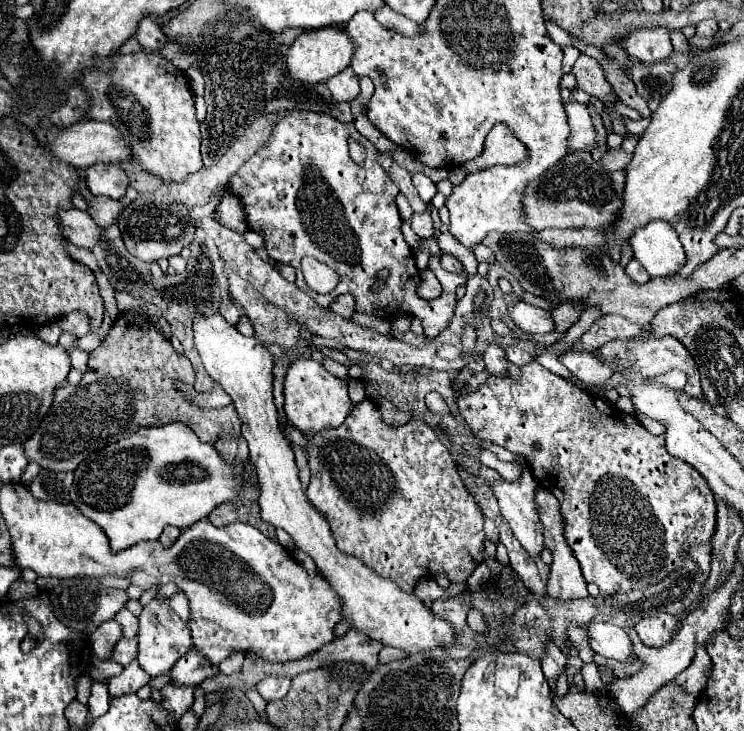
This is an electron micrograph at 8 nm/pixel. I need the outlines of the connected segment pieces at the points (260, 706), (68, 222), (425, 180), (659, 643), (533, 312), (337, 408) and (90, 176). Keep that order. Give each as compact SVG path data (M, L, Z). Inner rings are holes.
M252 687L248 689L249 692L246 692L246 696L253 704L255 710L260 715L263 715L266 710L267 702L257 693L257 690L255 687Z
M59 209L57 217L63 237L67 237L71 243L91 249L91 245L95 245L95 241L99 239L101 227L87 215L87 211Z
M415 173L415 175L413 175L413 185L415 185L419 197L421 197L425 203L429 203L429 201L433 199L433 195L437 193L435 183L433 183L427 175L423 175L423 173Z
M671 613L643 617L635 625L639 639L649 647L665 647L671 641L673 629L675 629L675 615L671 615Z
M515 301L509 309L509 317L515 323L517 329L521 329L523 333L539 333L539 335L547 335L553 331L553 319L551 313L547 313L545 309L533 307L529 303L523 301Z
M312 358L298 359L287 369L283 393L285 393L287 419L307 435L339 427L345 421L345 417L353 411L351 399L347 395L347 383L343 379L333 377L323 367L323 363Z
M95 163L85 169L85 181L93 195L107 195L121 199L127 189L127 175L117 165Z

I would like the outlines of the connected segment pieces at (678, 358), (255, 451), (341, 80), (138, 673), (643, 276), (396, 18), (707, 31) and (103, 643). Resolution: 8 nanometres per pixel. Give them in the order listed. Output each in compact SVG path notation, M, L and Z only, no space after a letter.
M671 335L665 337L633 337L633 339L617 339L617 341L609 341L601 347L601 353L605 357L615 357L617 361L623 361L625 365L631 365L631 369L643 373L645 377L659 377L669 373L669 369L679 369L683 373L687 373L687 385L683 387L683 393L687 393L689 397L701 399L703 391L701 391L701 381L699 381L699 369L691 357L691 353L685 349L685 345L681 341L677 341Z
M219 313L195 315L193 319L195 349L207 369L207 373L233 397L233 405L243 421L241 435L249 443L249 461L255 465L261 483L261 519L273 527L287 531L301 551L305 551L317 565L321 577L335 589L341 599L341 615L351 623L351 629L363 631L367 637L403 649L407 653L419 653L423 649L441 647L453 643L453 629L443 619L437 619L429 607L425 607L413 593L399 591L397 585L379 577L367 569L359 559L341 553L331 537L325 517L307 501L301 487L295 455L279 433L277 409L273 407L273 357L267 353L257 337L241 335Z
M351 67L343 69L343 73L327 79L325 83L337 101L351 103L359 95L359 75Z
M131 661L127 667L123 667L123 673L111 677L107 681L109 687L109 695L111 697L121 697L125 693L135 693L137 689L141 689L143 685L147 685L151 677L141 669L141 665L135 661Z
M631 259L629 261L629 265L625 267L625 273L631 277L631 281L635 281L635 283L647 283L651 277L649 277L649 273L639 265L639 261L637 259Z
M383 5L381 9L377 9L373 15L375 15L375 19L377 19L383 27L393 29L393 31L397 31L397 33L401 33L401 35L405 35L405 37L419 35L419 33L421 33L421 29L423 29L421 25L417 25L417 23L409 21L407 17L403 17L401 13L391 11L387 5Z
M705 19L705 21L701 21L699 25L697 25L697 35L699 37L711 37L711 35L715 35L717 33L717 21L715 19Z
M105 621L101 623L95 633L91 635L91 653L97 657L97 659L109 659L111 657L111 649L113 645L121 639L121 633L119 633L119 625L115 625L115 621Z

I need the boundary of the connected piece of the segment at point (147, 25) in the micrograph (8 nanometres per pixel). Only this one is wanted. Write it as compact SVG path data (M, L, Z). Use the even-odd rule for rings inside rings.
M143 17L139 21L139 27L135 31L135 39L141 43L141 47L151 49L151 51L161 49L167 41L161 27L159 27L159 23L155 19L149 19L149 17Z

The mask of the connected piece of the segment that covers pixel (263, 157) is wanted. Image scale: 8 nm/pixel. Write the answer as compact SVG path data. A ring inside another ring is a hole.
M287 111L287 115L273 123L271 139L229 177L227 189L241 201L247 227L265 239L269 257L293 265L297 269L297 287L321 307L329 307L335 297L351 293L357 299L355 309L359 313L377 315L387 321L413 315L421 319L425 335L437 337L453 317L457 297L423 301L415 295L419 271L415 271L413 253L399 229L401 217L395 205L399 189L379 165L377 147L359 135L355 127L353 139L365 145L367 161L363 167L353 163L347 149L351 127L353 123L347 125L333 117L323 117L323 113ZM305 255L313 255L341 275L339 285L331 293L317 295L309 289L301 273L301 259ZM383 269L389 273L385 287L371 291L375 275Z

